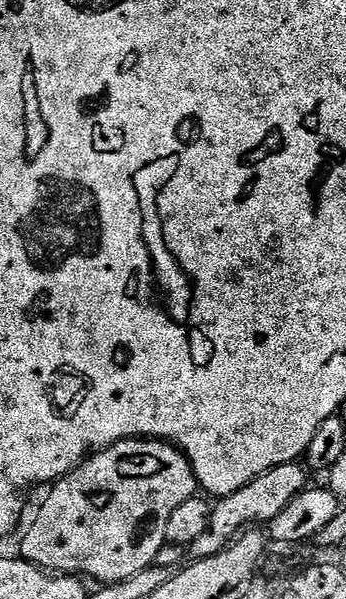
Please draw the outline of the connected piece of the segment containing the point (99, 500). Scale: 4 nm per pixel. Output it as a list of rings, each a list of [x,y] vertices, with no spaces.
[[[132,439],[92,453],[46,493],[43,506],[19,541],[18,556],[52,575],[78,575],[110,583],[125,581],[155,564],[157,553],[167,544],[167,524],[173,511],[196,496],[197,482],[191,461],[170,441]]]

